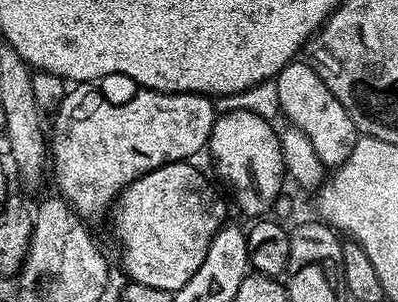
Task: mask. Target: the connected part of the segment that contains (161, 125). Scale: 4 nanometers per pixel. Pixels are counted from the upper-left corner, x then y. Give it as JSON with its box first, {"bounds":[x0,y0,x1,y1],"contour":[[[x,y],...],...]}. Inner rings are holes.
{"bounds":[52,83,216,190],"contour":[[[78,83],[74,89],[58,105],[58,114],[54,117],[54,143],[52,139],[52,153],[54,149],[54,169],[58,173],[78,173],[70,177],[59,179],[59,190],[74,189],[74,186],[110,184],[126,181],[139,170],[148,169],[150,161],[157,165],[159,161],[184,161],[194,159],[198,152],[207,148],[207,141],[216,120],[216,105],[209,96],[200,92],[189,91],[159,91],[156,89],[142,89],[135,97],[122,101],[117,105],[109,101],[100,90],[94,89],[93,84]],[[122,141],[134,141],[134,145],[150,145],[150,149],[134,149],[134,153],[146,153],[146,165],[130,165],[130,161],[118,161],[118,145]]]}

